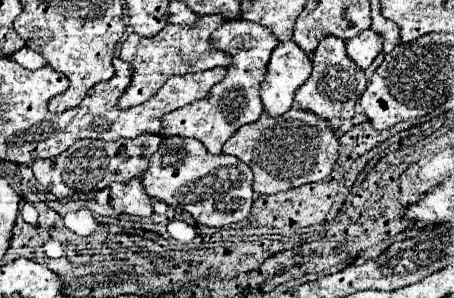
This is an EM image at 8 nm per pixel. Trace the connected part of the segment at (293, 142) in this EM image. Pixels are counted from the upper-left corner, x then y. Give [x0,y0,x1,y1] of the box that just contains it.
[222,108,340,194]

